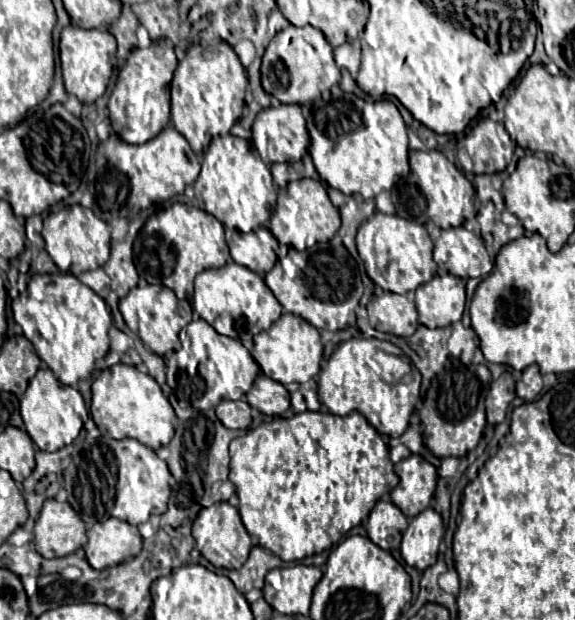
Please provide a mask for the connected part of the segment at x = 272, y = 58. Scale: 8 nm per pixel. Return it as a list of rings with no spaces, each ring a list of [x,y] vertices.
[[[289,27],[277,33],[269,43],[261,63],[261,83],[265,93],[273,95],[281,103],[305,105],[319,97],[319,79],[323,73],[323,63],[315,49],[303,39],[301,29]]]

